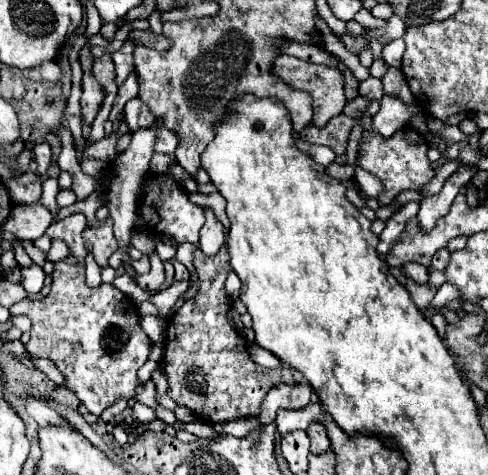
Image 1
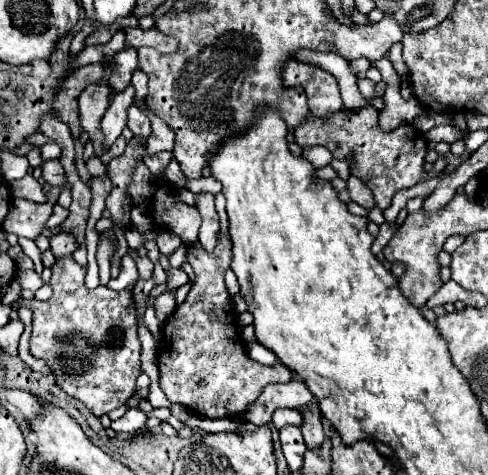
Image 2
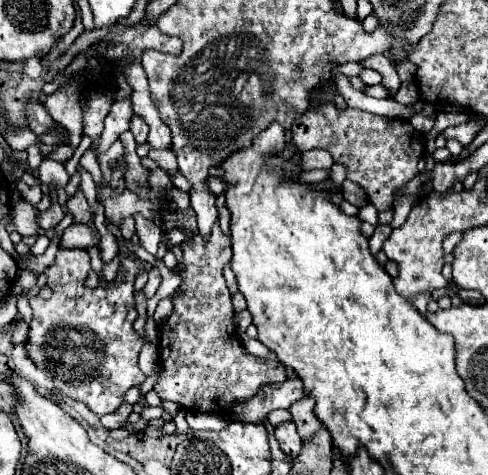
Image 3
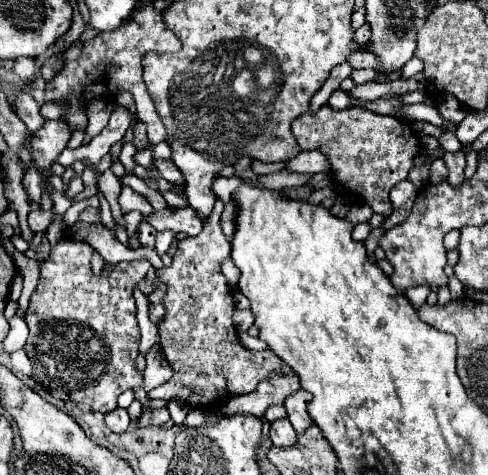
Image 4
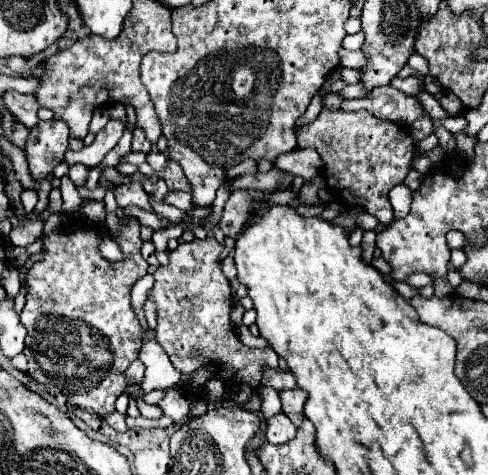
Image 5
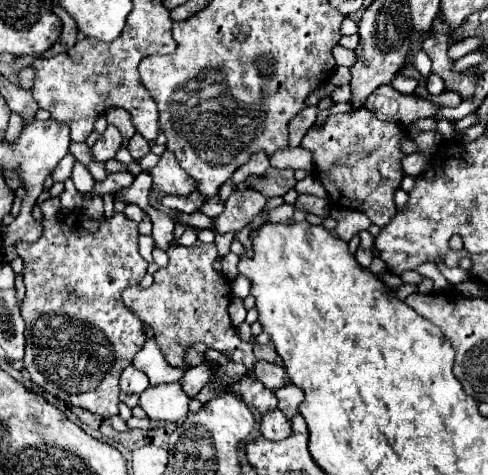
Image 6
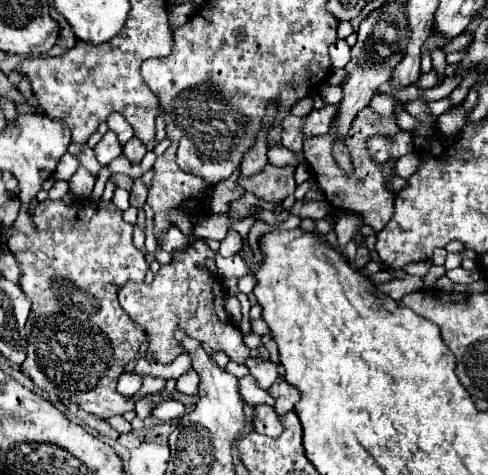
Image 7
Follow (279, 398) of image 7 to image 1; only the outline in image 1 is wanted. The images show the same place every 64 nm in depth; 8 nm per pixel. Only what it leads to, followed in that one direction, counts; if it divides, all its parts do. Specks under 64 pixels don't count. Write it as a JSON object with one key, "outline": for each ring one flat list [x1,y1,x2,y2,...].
{"outline":[[310,424,310,428,306,430,308,436,310,436,310,452,312,454,324,454,330,450,330,440,328,440,328,434,326,434,326,428,322,424]]}

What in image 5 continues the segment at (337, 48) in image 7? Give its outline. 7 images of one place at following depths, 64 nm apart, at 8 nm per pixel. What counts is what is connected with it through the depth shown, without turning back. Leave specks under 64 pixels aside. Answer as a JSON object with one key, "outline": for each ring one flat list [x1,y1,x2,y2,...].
{"outline":[[340,50,342,54,342,60,340,64,344,68,356,68,356,64,366,64,366,58,364,58,364,52,362,50,356,50,356,52,350,52,350,50]]}

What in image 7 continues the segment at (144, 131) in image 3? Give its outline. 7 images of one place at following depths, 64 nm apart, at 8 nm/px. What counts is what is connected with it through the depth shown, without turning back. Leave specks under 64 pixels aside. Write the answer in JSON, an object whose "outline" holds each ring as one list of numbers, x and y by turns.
{"outline":[[132,138,132,140,124,146,124,156,126,156,132,164,138,164,138,162,144,158,144,154,146,154,146,146,140,144,140,140,136,140,136,138]]}

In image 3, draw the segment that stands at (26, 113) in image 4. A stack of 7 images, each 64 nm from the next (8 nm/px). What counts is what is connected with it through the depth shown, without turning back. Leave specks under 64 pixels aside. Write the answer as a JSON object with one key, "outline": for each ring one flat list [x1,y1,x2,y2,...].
{"outline":[[38,102,28,104,28,122,30,122,30,130,36,136,42,136,44,132,60,132,60,124,54,122,52,116]]}

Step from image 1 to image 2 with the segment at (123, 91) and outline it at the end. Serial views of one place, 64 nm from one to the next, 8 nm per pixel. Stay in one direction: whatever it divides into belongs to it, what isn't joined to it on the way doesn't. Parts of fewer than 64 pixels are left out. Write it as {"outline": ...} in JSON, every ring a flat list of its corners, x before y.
{"outline":[[128,86,124,92,116,94,110,108,106,110,104,118,102,118,102,132,104,132,104,146,114,144,114,140,122,134,124,126,126,126,126,110,134,100,134,90,132,86]]}

